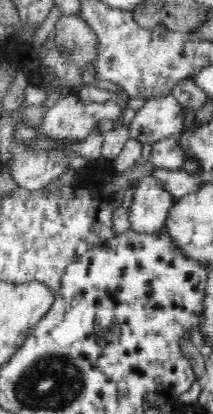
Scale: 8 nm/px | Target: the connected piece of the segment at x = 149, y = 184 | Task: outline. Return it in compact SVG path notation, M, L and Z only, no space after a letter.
M148 175L137 180L128 221L140 232L152 233L165 227L177 198L164 188L164 182Z

